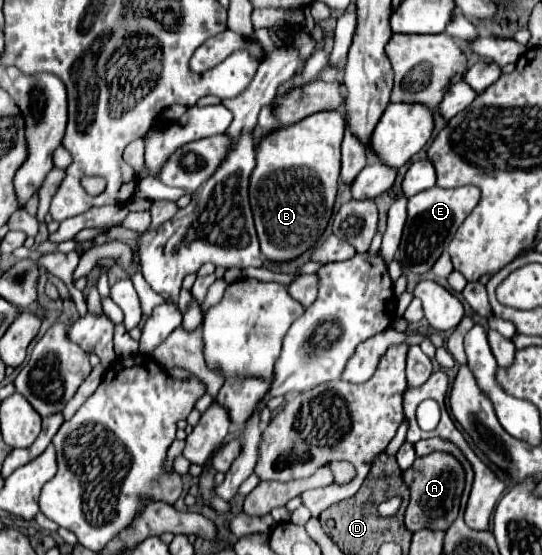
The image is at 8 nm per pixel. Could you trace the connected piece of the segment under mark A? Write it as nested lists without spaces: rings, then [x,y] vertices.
[[[432,453],[426,457],[416,457],[414,465],[402,475],[410,489],[410,503],[404,513],[404,523],[408,531],[420,529],[440,529],[446,531],[458,517],[460,495],[464,489],[464,469],[448,453]]]

